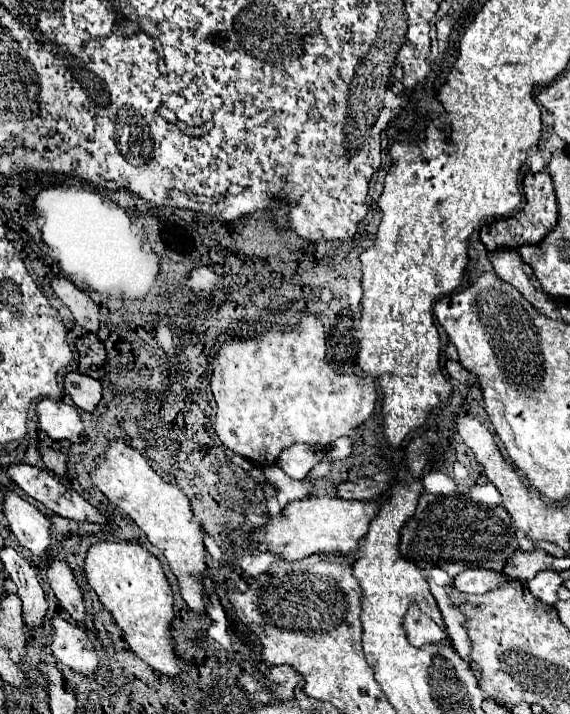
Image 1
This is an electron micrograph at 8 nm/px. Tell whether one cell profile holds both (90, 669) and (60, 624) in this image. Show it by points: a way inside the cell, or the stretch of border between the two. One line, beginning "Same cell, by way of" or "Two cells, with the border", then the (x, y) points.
Same cell, by way of (88, 665)

